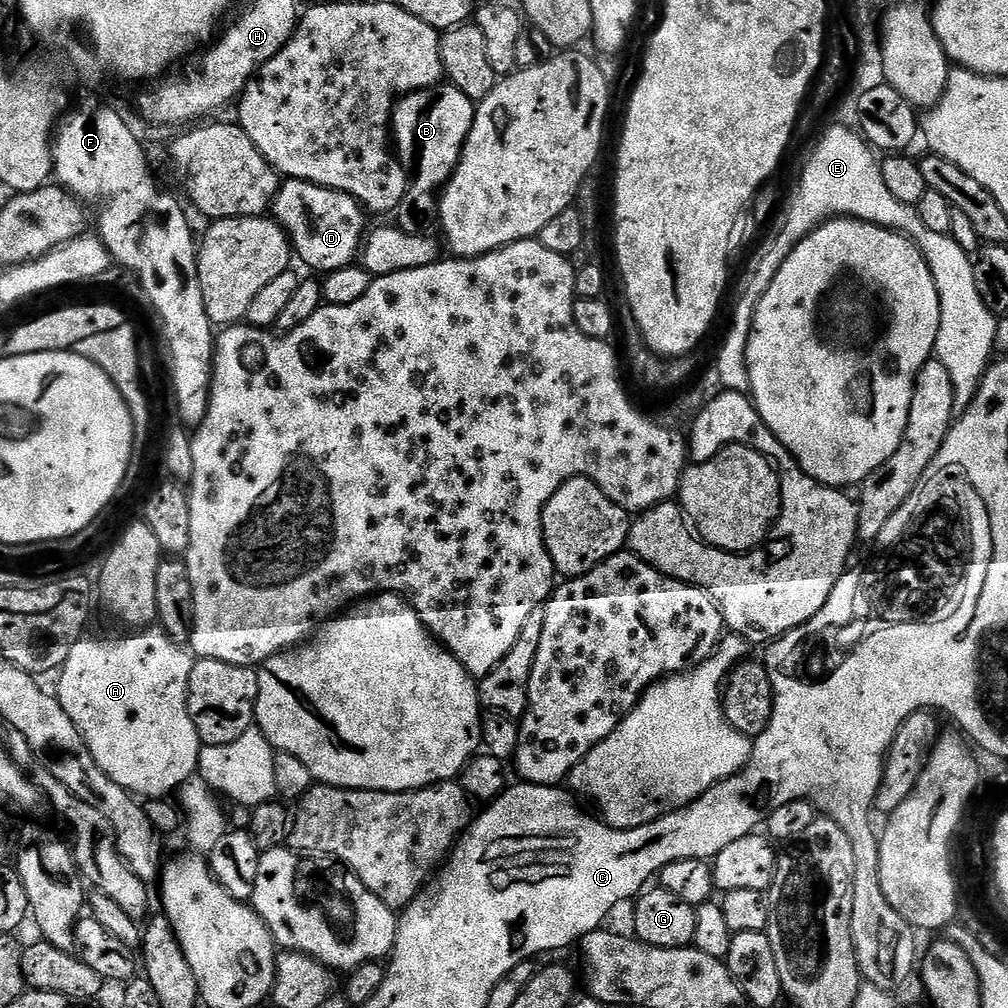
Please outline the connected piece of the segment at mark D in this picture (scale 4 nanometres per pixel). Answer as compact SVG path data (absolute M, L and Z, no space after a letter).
M285 179L280 185L278 194L276 195L275 202L272 203L270 209L271 215L274 217L277 224L284 227L284 233L288 236L288 241L292 244L293 253L301 260L308 268L313 268L314 271L320 272L316 274L327 274L334 270L342 270L343 268L353 267L357 263L360 249L364 243L364 237L366 235L366 227L364 228L364 216L366 217L365 209L359 202L356 201L353 196L346 194L345 192L339 192L338 190L330 190L326 186L318 186L317 184L311 184L305 180L290 180Z

